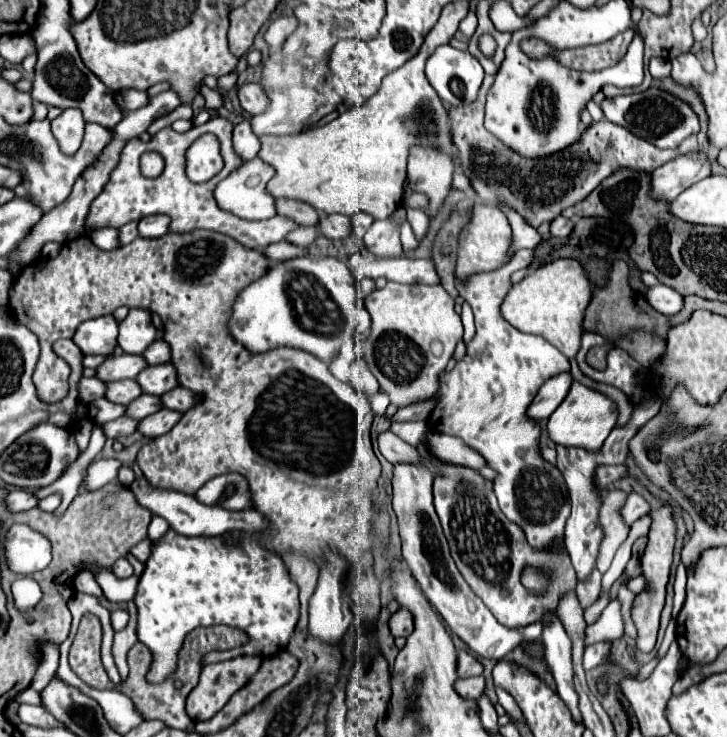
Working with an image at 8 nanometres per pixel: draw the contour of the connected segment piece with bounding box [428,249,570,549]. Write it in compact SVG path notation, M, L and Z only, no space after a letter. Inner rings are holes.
M520 249L514 255L514 259L510 259L510 263L506 263L506 267L500 267L498 271L486 271L480 275L472 275L470 279L464 279L464 281L456 277L456 289L460 297L466 299L474 311L476 335L470 343L466 343L466 355L456 363L456 367L440 375L438 379L440 389L434 395L436 405L428 417L428 429L460 437L464 439L464 443L468 443L470 447L476 447L476 451L484 455L488 465L498 471L498 477L494 479L494 493L498 497L500 509L510 521L514 521L516 525L524 529L526 539L532 547L542 549L564 535L564 523L570 515L570 497L568 497L566 483L560 471L554 465L542 461L538 453L540 451L540 427L536 421L528 419L526 409L536 397L542 383L554 377L556 373L568 371L570 363L546 339L514 329L500 315L500 303L504 301L510 289L510 275L522 267L528 267L532 257L534 257L532 249Z

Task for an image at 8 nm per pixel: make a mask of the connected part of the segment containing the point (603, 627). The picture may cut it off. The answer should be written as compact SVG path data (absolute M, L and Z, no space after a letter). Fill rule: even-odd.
M616 599L604 609L604 613L594 625L586 627L584 647L600 643L604 639L620 639L620 637L622 637L622 617L620 617L620 603Z

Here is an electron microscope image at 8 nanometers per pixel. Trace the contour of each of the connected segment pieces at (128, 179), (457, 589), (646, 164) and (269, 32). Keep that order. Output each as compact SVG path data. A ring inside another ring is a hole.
M212 117L208 123L200 125L200 127L192 127L186 133L176 133L172 127L166 127L162 131L158 131L154 135L152 141L144 143L138 137L129 140L124 146L120 164L110 173L108 183L104 185L102 193L90 203L90 211L86 215L86 227L90 229L100 229L100 227L122 227L130 221L138 221L146 215L168 215L170 217L170 231L172 233L186 233L186 231L194 231L194 229L208 229L208 231L218 231L222 235L228 235L232 239L236 239L240 245L244 245L246 249L262 249L270 243L278 243L282 241L292 229L296 229L296 223L276 215L274 219L266 219L266 221L244 221L232 213L222 211L213 196L216 185L228 177L236 167L242 165L242 159L236 157L236 153L232 151L232 129L234 125L226 119L226 117ZM212 133L220 139L220 151L222 151L222 159L224 159L224 169L202 185L196 185L188 179L186 168L186 150L201 135ZM144 151L158 151L164 157L164 171L160 177L156 179L148 179L140 173L140 155Z
M396 463L392 469L392 509L398 517L400 527L400 539L402 539L402 555L422 587L424 595L432 603L432 607L442 615L446 625L478 655L486 659L500 661L504 659L514 647L518 647L524 641L536 641L542 637L542 621L530 623L526 627L508 629L506 625L498 623L494 615L484 607L484 603L472 593L464 577L460 575L458 567L454 565L454 559L450 557L448 541L442 533L440 519L434 511L432 503L432 471L420 463Z
M486 75L484 85L474 103L448 111L458 163L462 173L470 179L470 185L480 197L480 201L492 205L508 205L510 209L518 211L532 227L556 219L566 207L572 207L574 203L588 197L598 187L598 183L602 183L602 179L606 179L620 167L652 173L656 167L668 163L670 159L676 159L678 155L698 151L696 135L684 139L680 147L664 151L636 137L628 129L610 123L608 119L602 119L592 121L592 125L584 129L578 143L572 143L570 147L566 147L566 151L558 151L554 155L548 155L546 159L526 159L516 151L510 151L510 147L490 135L490 131L486 131L484 127L484 101L492 83L494 77Z
M278 17L276 21L270 23L270 27L264 33L264 41L268 43L270 51L278 51L282 47L282 41L296 29L296 19L294 17Z

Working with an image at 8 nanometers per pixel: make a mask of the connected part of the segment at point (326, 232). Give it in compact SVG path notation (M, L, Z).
M322 215L316 227L328 239L342 239L348 237L352 231L350 217L346 215Z

